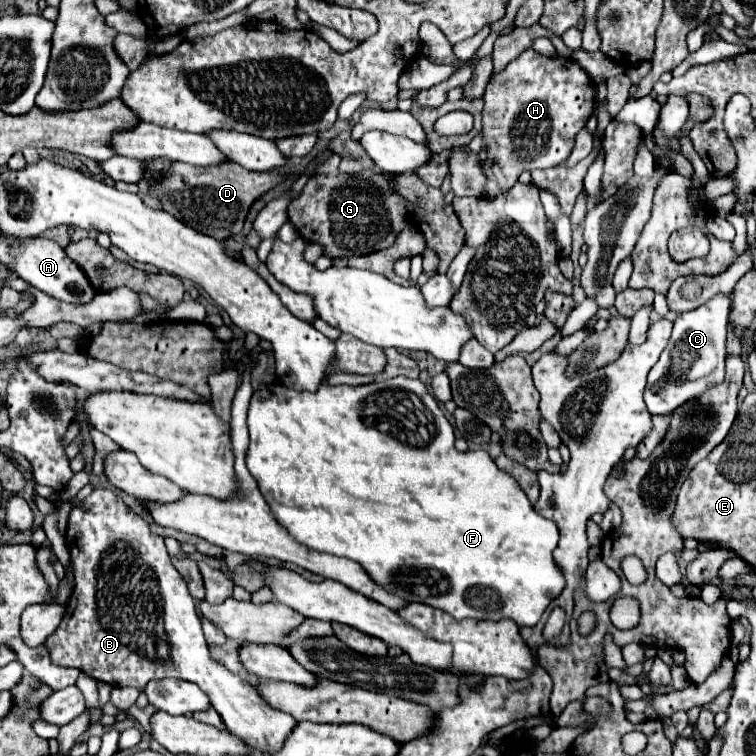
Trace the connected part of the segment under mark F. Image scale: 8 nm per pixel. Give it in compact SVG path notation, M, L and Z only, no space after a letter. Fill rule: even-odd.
M394 377L394 379L380 379L376 383L370 383L370 385L360 385L360 387L350 387L350 385L322 385L316 393L310 393L310 391L292 391L284 385L270 385L266 389L260 389L254 393L254 405L250 405L248 409L248 429L250 429L250 449L248 449L248 455L246 455L246 465L248 465L248 471L250 475L256 479L258 483L258 489L260 493L264 495L266 503L270 505L272 513L278 517L278 521L282 521L282 525L286 525L286 529L290 529L290 535L296 539L296 541L302 541L306 547L310 549L318 549L322 553L330 553L330 555L336 555L336 557L346 557L346 559L352 559L352 561L358 561L366 573L370 573L370 577L374 577L374 581L378 581L378 585L382 585L386 591L390 593L398 593L398 597L406 597L410 603L424 603L424 605L430 605L430 607L438 607L446 613L450 613L452 617L456 619L466 619L466 617L472 617L472 619L484 619L484 621L500 621L500 619L512 619L514 623L518 623L520 627L534 627L542 613L546 611L546 607L554 601L554 597L560 597L560 593L564 591L566 587L566 579L560 571L560 567L556 565L554 557L552 557L552 551L556 549L556 543L558 543L558 527L554 521L550 519L544 519L542 515L538 515L534 509L532 509L532 503L528 501L528 497L522 493L520 485L514 481L514 477L510 477L508 473L502 473L496 463L490 459L490 455L486 451L456 451L454 447L454 429L452 425L448 423L448 419L444 417L442 409L438 407L438 401L434 399L434 395L426 389L426 385L420 381L420 379L408 379L408 377ZM414 575L418 575L420 579L416 579L416 583L420 581L420 585L410 585L414 583Z

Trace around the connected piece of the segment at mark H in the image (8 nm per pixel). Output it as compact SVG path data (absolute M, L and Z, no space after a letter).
M526 49L518 59L510 61L502 73L492 73L482 99L482 137L488 151L482 163L486 175L484 195L492 199L506 193L524 171L548 169L568 159L576 133L586 125L594 111L594 83L574 59L546 57L534 49Z

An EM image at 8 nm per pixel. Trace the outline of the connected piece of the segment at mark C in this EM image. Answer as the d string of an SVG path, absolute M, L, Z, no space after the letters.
M718 293L718 297L712 297L702 307L674 319L670 345L650 371L644 391L644 403L652 415L668 415L674 407L690 401L690 397L698 397L698 393L704 393L710 389L710 385L718 385L718 381L722 381L728 313L730 295Z

